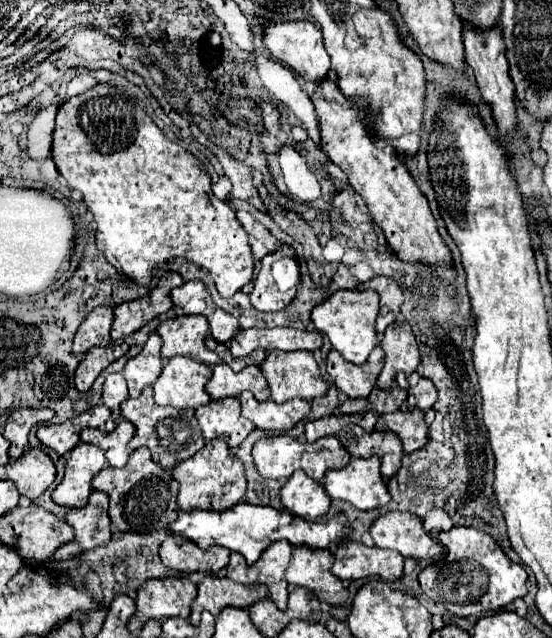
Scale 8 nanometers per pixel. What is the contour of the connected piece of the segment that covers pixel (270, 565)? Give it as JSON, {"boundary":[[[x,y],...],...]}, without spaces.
{"boundary":[[[273,542],[261,558],[249,566],[241,554],[231,554],[231,562],[227,566],[227,578],[237,584],[265,584],[269,588],[269,596],[279,610],[287,608],[289,582],[285,580],[285,570],[291,560],[289,542]]]}

